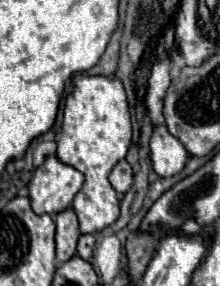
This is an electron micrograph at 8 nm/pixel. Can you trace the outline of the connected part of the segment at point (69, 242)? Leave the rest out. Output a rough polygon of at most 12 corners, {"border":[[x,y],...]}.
{"border":[[72,210],[56,214],[56,260],[76,256],[80,238]]}

